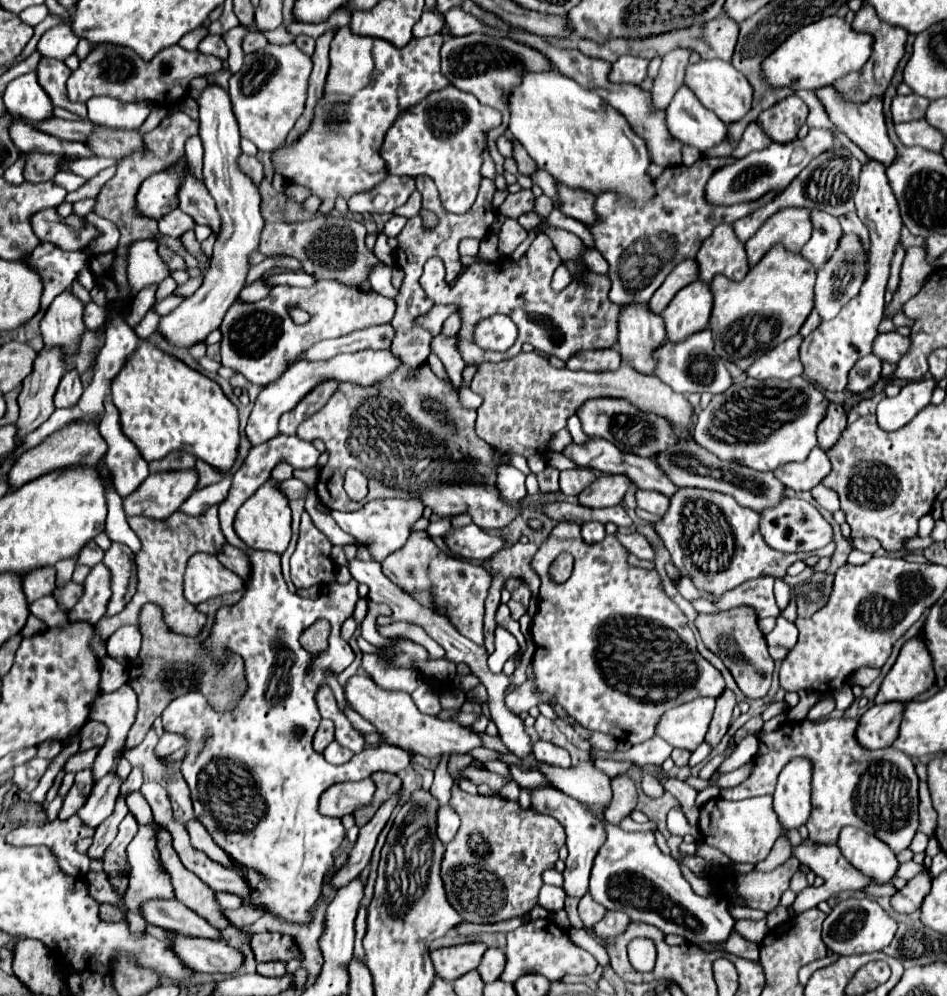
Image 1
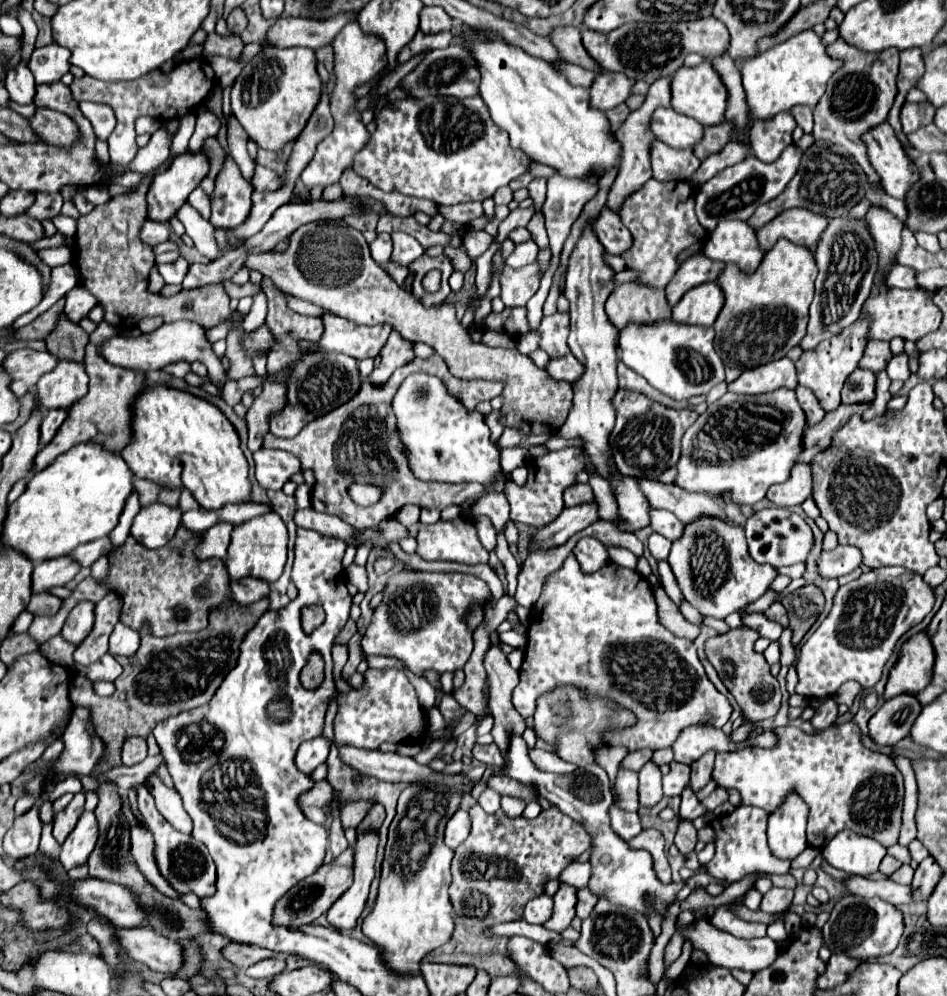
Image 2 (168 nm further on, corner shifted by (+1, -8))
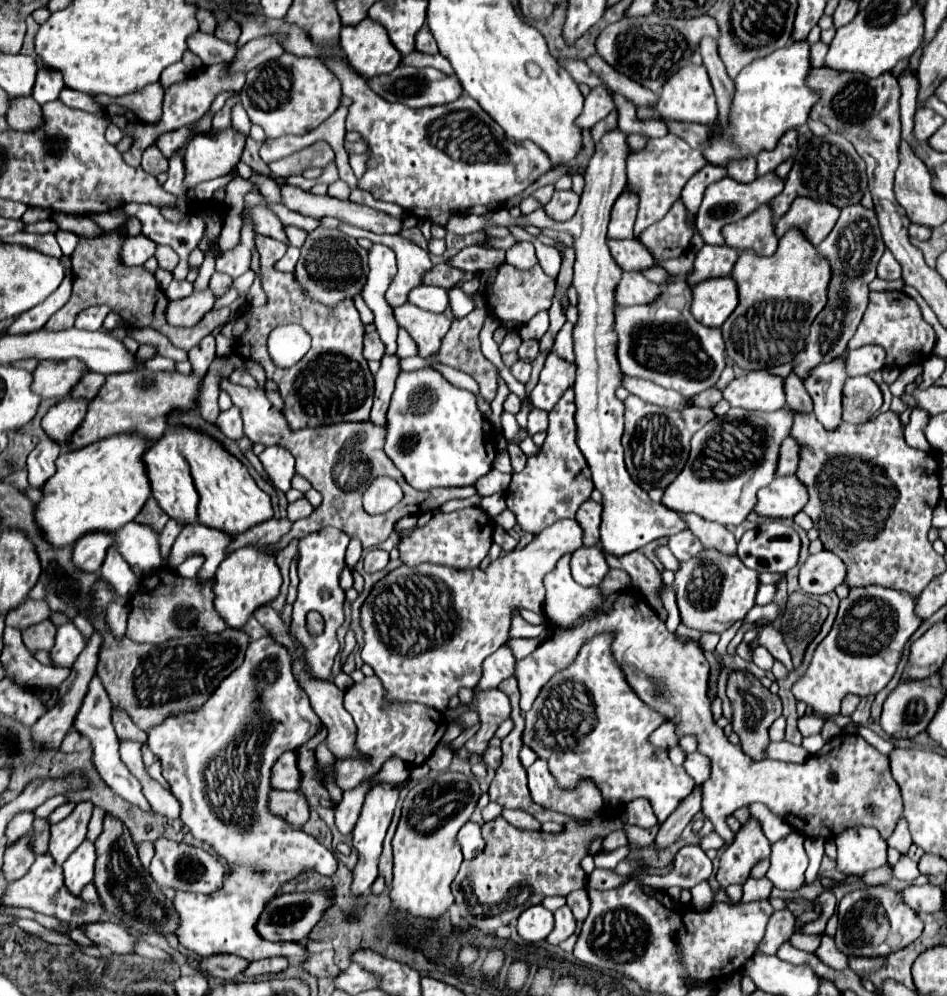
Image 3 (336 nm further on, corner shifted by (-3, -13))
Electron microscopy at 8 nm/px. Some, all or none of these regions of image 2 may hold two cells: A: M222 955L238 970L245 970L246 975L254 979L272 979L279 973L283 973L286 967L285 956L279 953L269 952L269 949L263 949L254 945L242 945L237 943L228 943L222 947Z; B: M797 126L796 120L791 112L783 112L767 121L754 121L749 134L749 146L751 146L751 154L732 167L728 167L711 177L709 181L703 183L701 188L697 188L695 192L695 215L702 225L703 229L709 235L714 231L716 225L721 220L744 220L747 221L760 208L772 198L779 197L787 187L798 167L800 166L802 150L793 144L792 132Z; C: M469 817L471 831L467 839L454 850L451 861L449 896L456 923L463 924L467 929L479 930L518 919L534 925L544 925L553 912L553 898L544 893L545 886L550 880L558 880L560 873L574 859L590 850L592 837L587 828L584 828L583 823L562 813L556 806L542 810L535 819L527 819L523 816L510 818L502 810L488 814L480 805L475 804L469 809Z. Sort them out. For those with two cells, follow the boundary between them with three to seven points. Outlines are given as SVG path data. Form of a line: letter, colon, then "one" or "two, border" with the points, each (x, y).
A: two, border (279, 955), (258, 960), (244, 969)
B: two, border (793, 144), (790, 144), (771, 162), (764, 162), (751, 154)
C: two, border (543, 894), (534, 896), (524, 906), (522, 918)

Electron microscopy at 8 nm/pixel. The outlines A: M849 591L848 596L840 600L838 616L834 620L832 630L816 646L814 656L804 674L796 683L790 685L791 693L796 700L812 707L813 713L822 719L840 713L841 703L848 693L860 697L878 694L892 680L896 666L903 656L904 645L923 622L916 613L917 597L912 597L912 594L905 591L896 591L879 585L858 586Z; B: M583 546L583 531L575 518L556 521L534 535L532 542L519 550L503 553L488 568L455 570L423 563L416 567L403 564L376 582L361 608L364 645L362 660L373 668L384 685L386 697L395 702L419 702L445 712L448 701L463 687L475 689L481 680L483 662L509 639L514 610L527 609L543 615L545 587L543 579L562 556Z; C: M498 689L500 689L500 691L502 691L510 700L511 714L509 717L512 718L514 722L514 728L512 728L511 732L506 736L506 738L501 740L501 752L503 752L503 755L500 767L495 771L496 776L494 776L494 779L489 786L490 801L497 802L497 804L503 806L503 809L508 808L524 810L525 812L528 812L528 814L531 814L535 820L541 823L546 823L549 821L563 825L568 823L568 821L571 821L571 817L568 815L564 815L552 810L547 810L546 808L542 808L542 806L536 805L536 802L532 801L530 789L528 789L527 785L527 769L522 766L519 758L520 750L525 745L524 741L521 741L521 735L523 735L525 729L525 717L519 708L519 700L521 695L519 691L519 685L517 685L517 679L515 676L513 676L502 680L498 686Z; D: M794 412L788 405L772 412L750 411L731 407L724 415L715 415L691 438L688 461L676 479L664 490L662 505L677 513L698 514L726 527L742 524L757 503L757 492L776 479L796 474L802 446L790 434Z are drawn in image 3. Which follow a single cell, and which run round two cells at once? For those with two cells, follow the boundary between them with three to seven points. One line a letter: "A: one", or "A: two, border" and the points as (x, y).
A: one
B: one
C: one
D: two, border (791, 435), (788, 435), (780, 443), (775, 472), (777, 476)

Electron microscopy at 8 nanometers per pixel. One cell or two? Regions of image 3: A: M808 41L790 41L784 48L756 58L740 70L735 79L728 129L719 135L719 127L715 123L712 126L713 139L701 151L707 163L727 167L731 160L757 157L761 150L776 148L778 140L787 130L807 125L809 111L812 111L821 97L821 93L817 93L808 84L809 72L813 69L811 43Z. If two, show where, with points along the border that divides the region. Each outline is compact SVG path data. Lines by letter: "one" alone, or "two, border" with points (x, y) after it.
A: one

